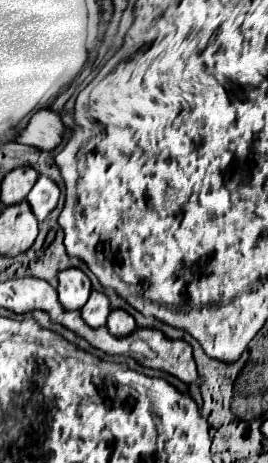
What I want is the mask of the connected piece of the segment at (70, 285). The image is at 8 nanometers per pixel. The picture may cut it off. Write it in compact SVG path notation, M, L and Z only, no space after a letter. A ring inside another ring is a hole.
M68 268L58 274L56 292L62 308L80 310L90 296L90 280L82 270Z

